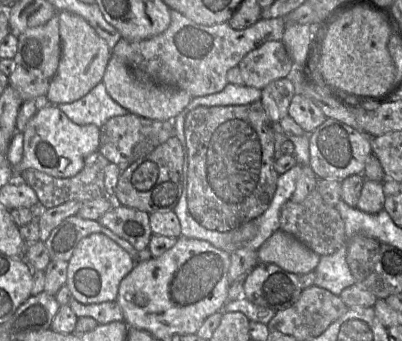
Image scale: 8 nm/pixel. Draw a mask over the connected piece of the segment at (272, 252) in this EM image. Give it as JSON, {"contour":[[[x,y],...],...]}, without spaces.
{"contour":[[[276,230],[259,248],[260,263],[272,263],[297,275],[316,269],[320,255],[309,249],[292,234]]]}

